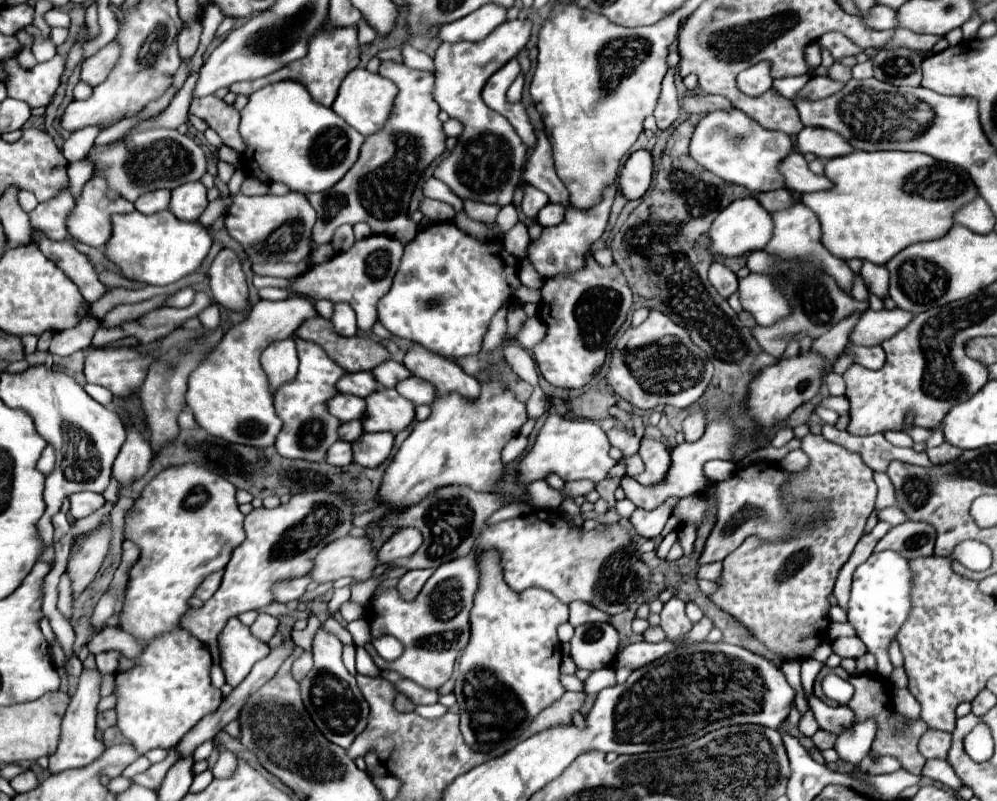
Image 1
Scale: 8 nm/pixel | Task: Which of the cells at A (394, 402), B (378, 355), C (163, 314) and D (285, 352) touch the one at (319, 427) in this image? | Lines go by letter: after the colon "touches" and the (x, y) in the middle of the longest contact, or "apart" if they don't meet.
A: apart
B: touches (323, 350)
C: apart
D: touches (297, 367)

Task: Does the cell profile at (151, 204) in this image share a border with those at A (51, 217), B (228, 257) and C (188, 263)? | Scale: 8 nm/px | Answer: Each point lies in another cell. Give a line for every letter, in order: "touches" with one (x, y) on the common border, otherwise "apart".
A: apart
B: apart
C: touches (151, 214)

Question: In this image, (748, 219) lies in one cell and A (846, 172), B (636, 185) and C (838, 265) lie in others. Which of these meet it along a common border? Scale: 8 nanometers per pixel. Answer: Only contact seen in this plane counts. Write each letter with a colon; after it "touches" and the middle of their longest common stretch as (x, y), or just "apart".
A: apart
B: apart
C: touches (772, 230)

